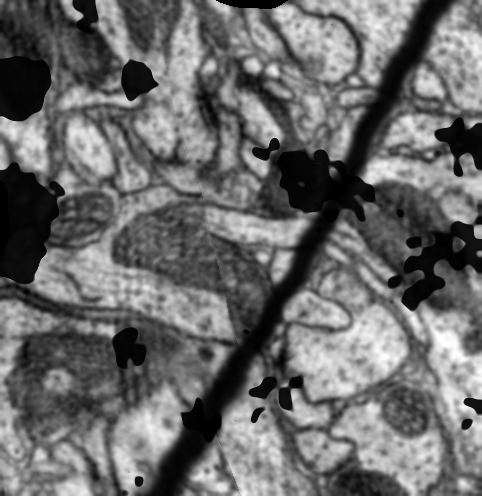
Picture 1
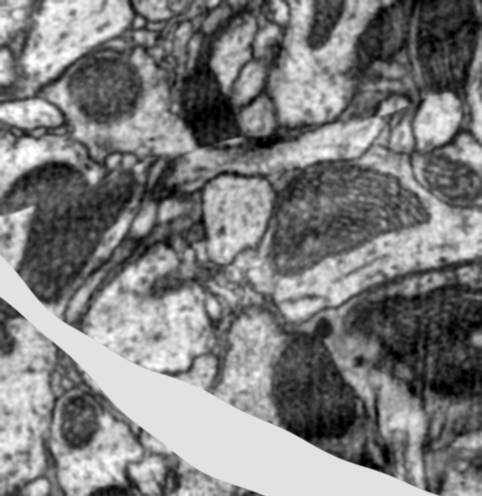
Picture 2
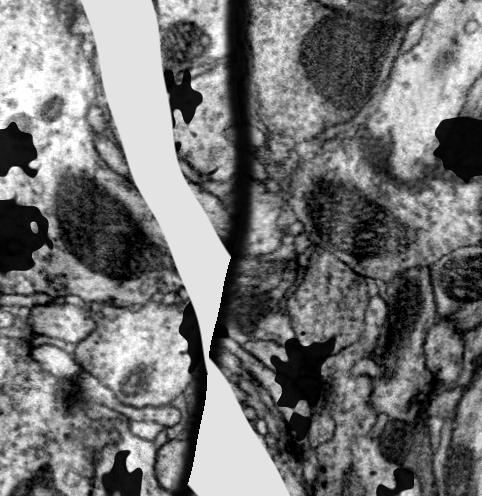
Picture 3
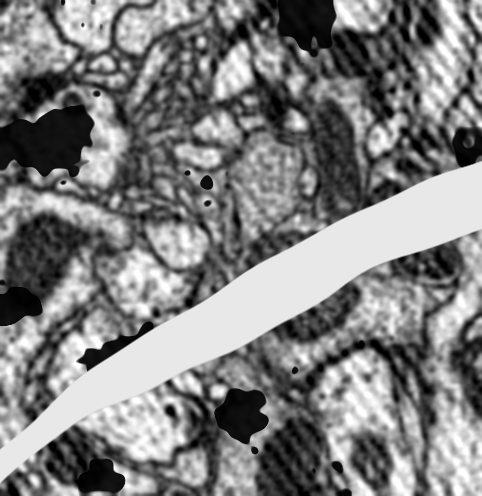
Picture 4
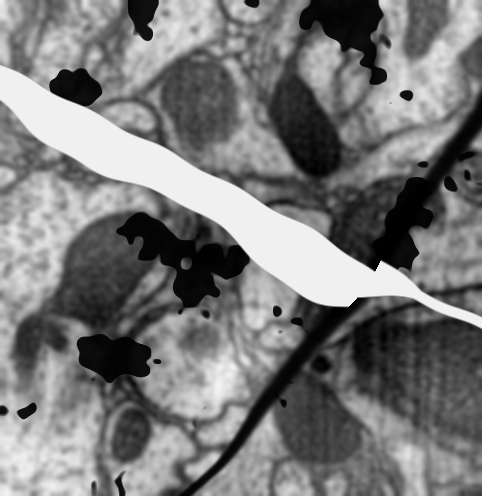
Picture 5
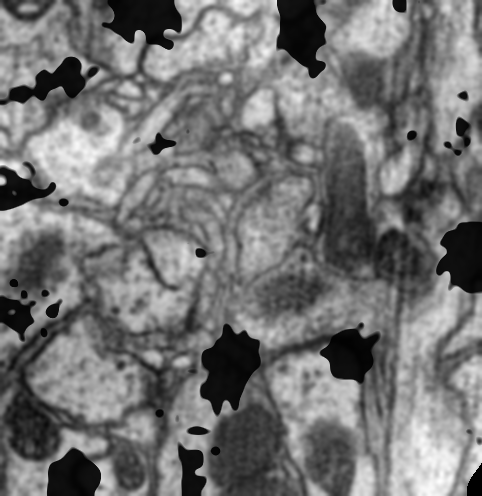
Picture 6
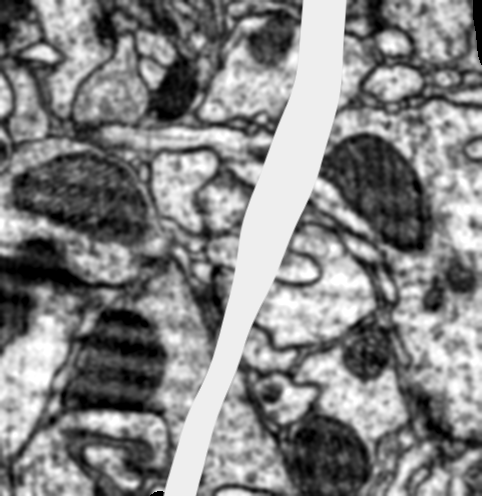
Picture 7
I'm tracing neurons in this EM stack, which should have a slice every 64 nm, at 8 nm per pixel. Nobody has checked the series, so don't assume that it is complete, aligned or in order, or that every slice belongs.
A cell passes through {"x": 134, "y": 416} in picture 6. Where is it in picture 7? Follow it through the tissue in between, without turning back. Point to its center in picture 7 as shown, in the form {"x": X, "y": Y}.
{"x": 257, "y": 353}

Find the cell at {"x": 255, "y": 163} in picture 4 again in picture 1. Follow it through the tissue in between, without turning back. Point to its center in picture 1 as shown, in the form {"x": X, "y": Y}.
{"x": 227, "y": 184}

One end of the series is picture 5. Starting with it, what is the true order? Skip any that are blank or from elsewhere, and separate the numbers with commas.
5, 2, 1, 7, 3, 4, 6

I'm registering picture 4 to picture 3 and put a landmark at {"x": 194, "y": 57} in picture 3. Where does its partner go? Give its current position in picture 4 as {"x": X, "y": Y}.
{"x": 90, "y": 454}

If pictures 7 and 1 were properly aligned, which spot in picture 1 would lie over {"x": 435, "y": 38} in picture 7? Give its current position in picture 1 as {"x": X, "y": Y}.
{"x": 475, "y": 87}

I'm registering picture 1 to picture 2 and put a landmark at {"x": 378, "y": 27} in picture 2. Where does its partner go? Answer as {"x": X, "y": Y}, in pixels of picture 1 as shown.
{"x": 90, "y": 51}

